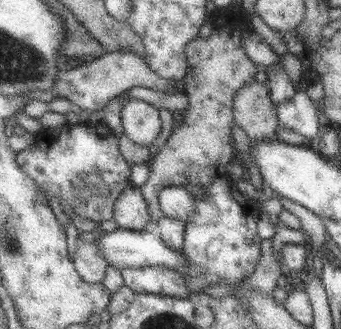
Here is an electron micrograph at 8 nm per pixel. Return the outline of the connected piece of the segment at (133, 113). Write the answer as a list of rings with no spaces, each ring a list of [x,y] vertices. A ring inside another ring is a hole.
[[[130,99],[120,109],[124,135],[132,143],[150,147],[160,133],[158,109],[150,103]]]

